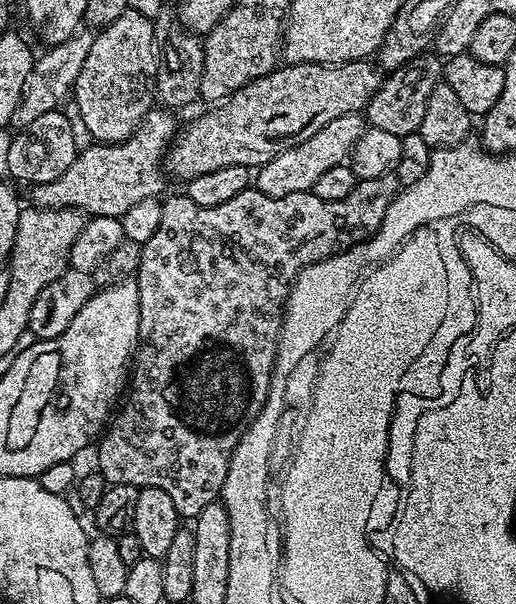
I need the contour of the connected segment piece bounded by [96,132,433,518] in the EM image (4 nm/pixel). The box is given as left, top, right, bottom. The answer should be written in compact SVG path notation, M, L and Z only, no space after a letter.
M411 132L402 139L402 154L394 169L394 175L389 174L378 180L362 180L357 183L346 198L338 198L338 202L326 202L313 192L286 194L282 198L267 196L258 191L255 186L242 190L242 194L234 194L230 202L222 202L222 206L198 206L188 195L172 196L162 203L162 219L158 221L158 230L150 237L141 250L141 260L137 266L134 279L138 286L138 306L140 307L140 339L134 353L134 363L130 368L130 387L127 389L128 401L120 412L120 417L103 429L99 437L100 449L96 452L98 470L104 475L109 485L129 484L135 488L157 488L166 490L174 501L174 510L182 518L194 518L206 506L217 503L218 497L224 491L226 470L230 470L230 458L242 438L242 434L254 422L254 418L262 410L270 391L272 371L276 365L276 355L280 345L280 329L284 327L284 303L288 300L288 291L296 280L296 275L308 264L325 260L335 252L345 252L350 246L368 240L382 226L382 218L386 218L386 210L390 202L394 202L398 191L395 176L401 185L407 186L418 182L422 174L426 174L426 166L430 166L433 149L420 137L419 132Z

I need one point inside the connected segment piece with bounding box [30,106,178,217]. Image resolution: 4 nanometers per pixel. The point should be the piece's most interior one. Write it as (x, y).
(105, 179)

